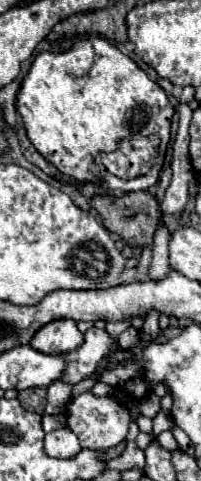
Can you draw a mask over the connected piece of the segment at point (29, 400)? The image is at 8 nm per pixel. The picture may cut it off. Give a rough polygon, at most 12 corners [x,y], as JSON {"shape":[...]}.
{"shape":[[45,388],[21,390],[17,398],[25,410],[43,414]]}

